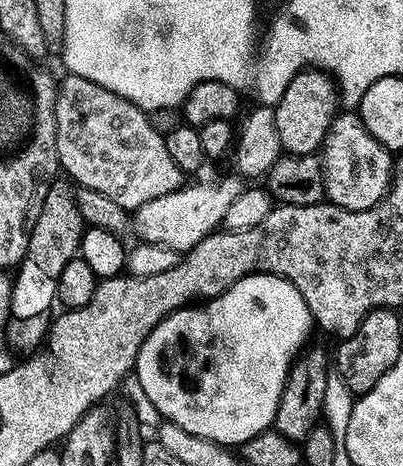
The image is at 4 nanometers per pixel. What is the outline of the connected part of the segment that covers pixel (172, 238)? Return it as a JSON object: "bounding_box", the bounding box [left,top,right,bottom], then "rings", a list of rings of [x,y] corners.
{"bounding_box":[132,174,244,254],"rings":[[[234,174],[222,176],[219,180],[206,180],[203,184],[189,184],[177,188],[172,194],[160,194],[160,198],[152,198],[148,202],[144,202],[144,206],[133,209],[132,228],[133,231],[138,231],[137,239],[139,241],[168,246],[179,254],[190,252],[192,246],[196,246],[196,242],[200,242],[208,233],[215,231],[222,224],[224,214],[228,214],[228,206],[232,206],[232,202],[236,202],[236,198],[240,198],[244,187],[243,181]]]}

